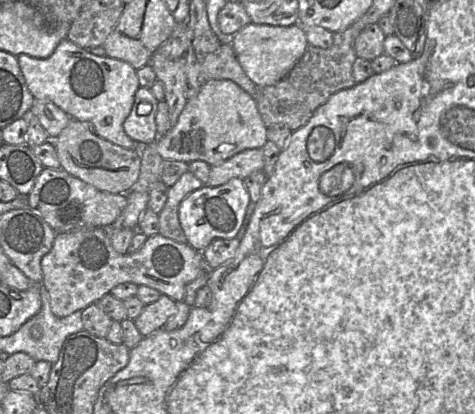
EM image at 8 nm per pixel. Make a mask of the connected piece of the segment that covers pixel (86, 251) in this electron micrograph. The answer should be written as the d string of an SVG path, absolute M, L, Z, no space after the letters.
M75 229L56 233L51 250L41 260L42 282L40 285L47 291L51 311L58 318L67 317L76 311L84 310L91 304L96 304L114 287L124 283L148 286L175 302L181 302L186 296L186 286L200 273L202 259L202 253L194 250L189 244L179 243L159 233L148 237L136 252L119 254L111 244L109 229Z

